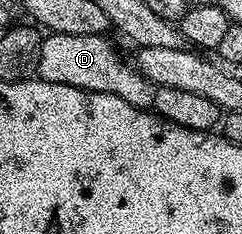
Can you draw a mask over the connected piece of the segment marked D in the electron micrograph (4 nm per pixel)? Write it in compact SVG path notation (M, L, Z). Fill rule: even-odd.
M47 34L40 45L40 65L37 78L44 81L56 81L60 85L72 85L85 91L112 93L116 97L124 97L133 107L147 109L154 106L153 83L150 83L138 68L126 63L118 56L118 51L109 43L106 35L56 35Z

